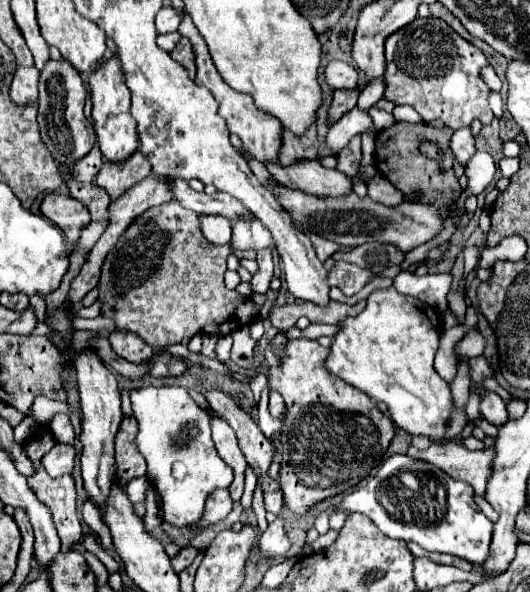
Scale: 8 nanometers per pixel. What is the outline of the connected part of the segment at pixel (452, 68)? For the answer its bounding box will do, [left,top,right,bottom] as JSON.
[386,18,492,130]

